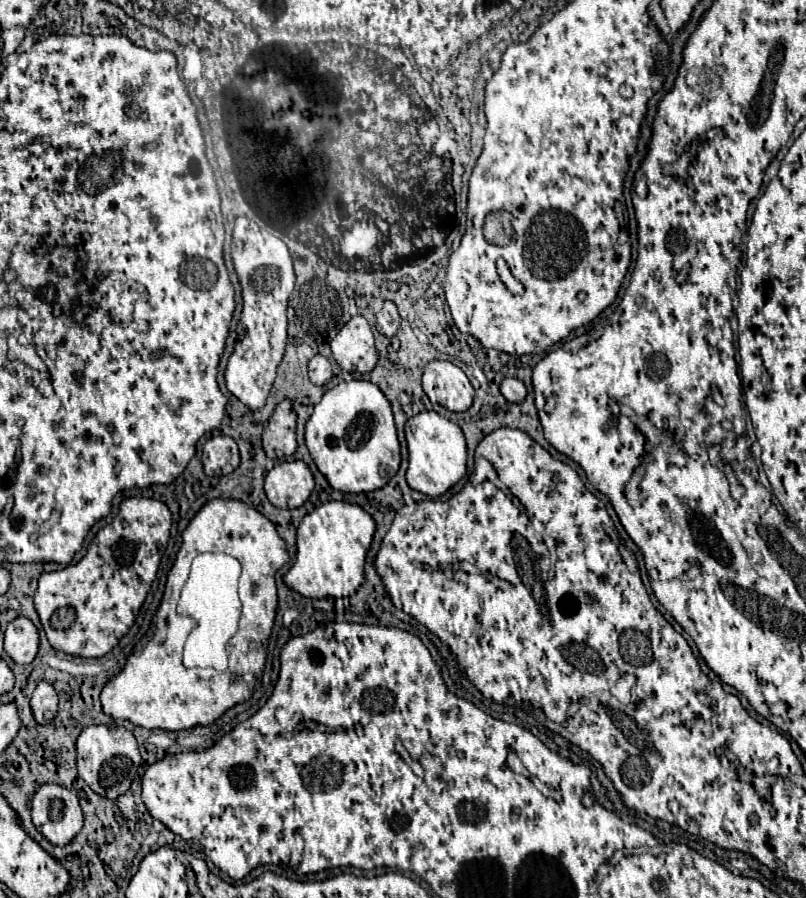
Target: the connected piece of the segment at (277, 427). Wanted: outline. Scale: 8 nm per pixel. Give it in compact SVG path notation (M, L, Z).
M290 399L276 405L262 433L262 445L270 459L284 459L296 451L296 413Z

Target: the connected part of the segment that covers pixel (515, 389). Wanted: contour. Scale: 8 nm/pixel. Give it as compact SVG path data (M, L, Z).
M506 377L502 383L500 383L500 391L502 395L510 401L510 403L520 403L524 397L526 397L526 387L520 379L516 377Z

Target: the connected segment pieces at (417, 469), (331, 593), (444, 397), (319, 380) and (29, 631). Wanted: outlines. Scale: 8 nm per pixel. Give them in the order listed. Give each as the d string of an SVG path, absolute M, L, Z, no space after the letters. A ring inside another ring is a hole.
M422 411L406 421L404 433L410 455L406 481L414 491L428 497L440 497L462 479L466 473L466 441L458 425L440 417L436 411Z
M328 501L322 503L320 507L316 507L312 513L308 513L302 521L300 527L296 531L296 561L290 567L290 571L284 575L284 583L298 591L304 597L312 597L312 599L322 599L322 597L348 597L352 593L358 591L358 587L364 581L364 559L368 553L368 547L372 543L372 535L374 535L374 519L360 507L360 505L352 505L346 501Z
M430 361L422 377L424 391L434 391L436 401L448 411L466 411L474 401L474 387L460 367L450 361Z
M314 355L308 363L308 375L310 375L310 381L314 385L324 385L330 381L332 377L332 371L330 371L330 361L328 357L324 355Z
M16 617L4 631L4 649L16 663L32 663L38 653L40 637L36 625L26 617Z

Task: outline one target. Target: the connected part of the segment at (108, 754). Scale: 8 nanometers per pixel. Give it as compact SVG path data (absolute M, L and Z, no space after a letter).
M88 725L82 729L76 741L76 765L80 777L90 785L92 791L108 799L116 799L128 791L140 767L140 751L134 735L120 725Z

